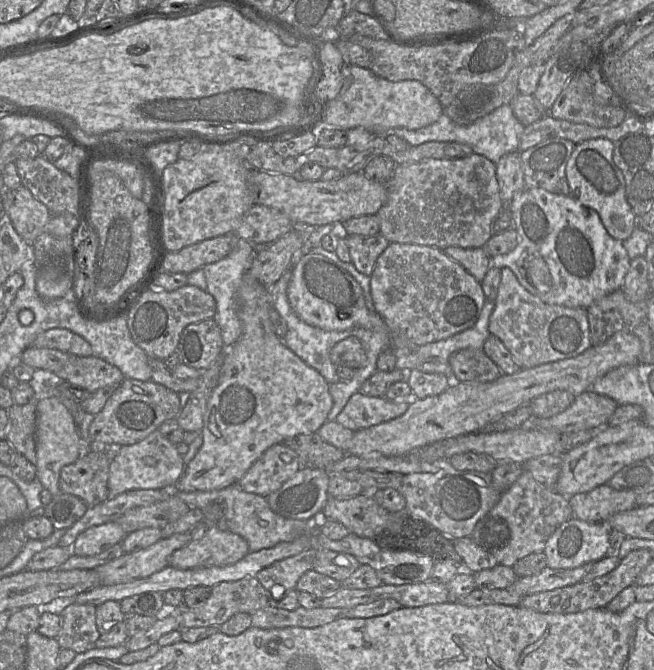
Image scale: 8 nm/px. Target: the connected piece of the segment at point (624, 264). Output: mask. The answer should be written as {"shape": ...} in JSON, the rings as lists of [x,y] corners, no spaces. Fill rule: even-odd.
{"shape":[[[525,188],[514,196],[509,204],[509,211],[518,234],[518,244],[507,254],[490,257],[490,264],[500,269],[510,268],[519,283],[531,294],[550,305],[587,309],[593,302],[623,288],[631,259],[623,241],[609,235],[595,210],[581,205],[570,195],[555,194],[542,188]],[[528,256],[540,256],[544,259],[552,277],[551,285],[543,284],[528,275],[525,269],[525,259]]]}

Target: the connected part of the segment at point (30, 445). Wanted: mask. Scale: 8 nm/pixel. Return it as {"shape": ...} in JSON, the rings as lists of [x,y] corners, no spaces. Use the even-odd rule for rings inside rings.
{"shape":[[[37,401],[26,405],[14,404],[7,410],[8,435],[7,441],[18,454],[23,455],[30,463],[36,466],[36,406]]]}

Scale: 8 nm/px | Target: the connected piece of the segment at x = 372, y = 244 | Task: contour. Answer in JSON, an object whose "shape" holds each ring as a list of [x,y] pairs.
{"shape":[[[381,233],[373,236],[347,235],[345,239],[351,262],[359,272],[368,276],[371,276],[378,257],[390,244]]]}

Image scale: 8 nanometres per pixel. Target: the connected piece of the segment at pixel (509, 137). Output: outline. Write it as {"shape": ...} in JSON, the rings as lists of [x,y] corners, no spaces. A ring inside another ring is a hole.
{"shape":[[[504,104],[469,125],[458,125],[442,113],[436,122],[426,127],[417,130],[394,128],[388,130],[388,134],[394,134],[404,139],[410,146],[418,146],[432,141],[467,144],[474,153],[482,155],[496,164],[502,156],[518,151],[524,129],[525,126],[515,117],[510,104]]]}

